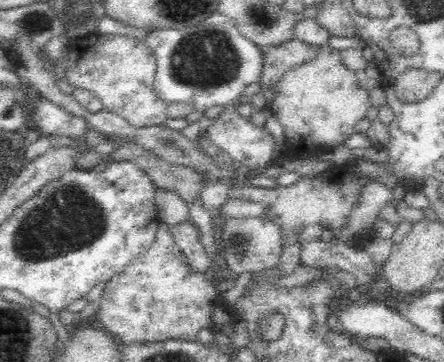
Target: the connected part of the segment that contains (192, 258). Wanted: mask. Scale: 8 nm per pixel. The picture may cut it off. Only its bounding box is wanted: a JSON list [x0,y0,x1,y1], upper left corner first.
[169,221,213,273]

